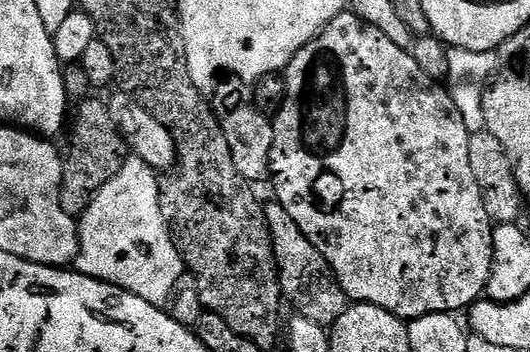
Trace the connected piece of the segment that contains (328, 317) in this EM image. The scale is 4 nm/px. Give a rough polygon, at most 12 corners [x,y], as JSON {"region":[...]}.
{"region":[[304,235],[274,246],[281,293],[331,325],[351,300]]}

